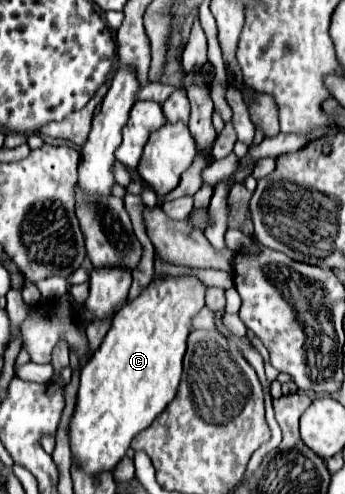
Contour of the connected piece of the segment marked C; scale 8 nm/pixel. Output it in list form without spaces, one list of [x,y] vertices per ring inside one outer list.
[[[194,275],[156,277],[156,281],[144,287],[134,301],[124,305],[114,315],[112,327],[106,333],[102,345],[80,371],[78,401],[70,421],[70,449],[86,473],[98,475],[100,471],[112,471],[116,463],[126,455],[134,435],[150,427],[152,421],[174,399],[182,375],[186,339],[192,331],[192,319],[204,307],[206,289],[208,287]]]

